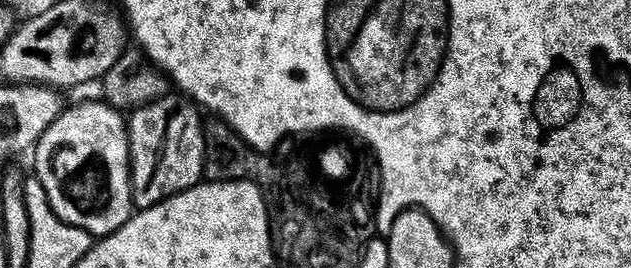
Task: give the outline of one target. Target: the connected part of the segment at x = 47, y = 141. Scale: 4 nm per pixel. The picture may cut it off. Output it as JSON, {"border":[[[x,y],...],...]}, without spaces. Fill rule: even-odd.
{"border":[[[83,103],[80,107],[68,106],[53,125],[41,136],[34,148],[34,174],[43,182],[56,213],[69,225],[80,227],[92,237],[106,237],[120,231],[136,214],[135,203],[127,203],[127,195],[133,190],[131,182],[131,140],[129,123],[119,111],[114,111],[107,103]],[[107,195],[104,201],[101,198]]]}

